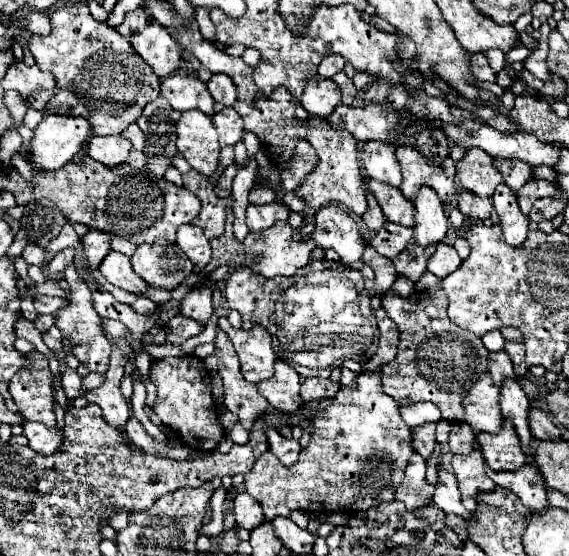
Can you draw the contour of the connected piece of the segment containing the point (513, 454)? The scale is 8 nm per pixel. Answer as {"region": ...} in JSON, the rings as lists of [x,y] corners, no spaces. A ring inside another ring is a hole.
{"region":[[[504,420],[500,434],[484,434],[476,436],[484,460],[492,470],[518,470],[524,462],[524,450],[520,450],[520,438],[516,438],[516,430],[512,430],[512,422]]]}

